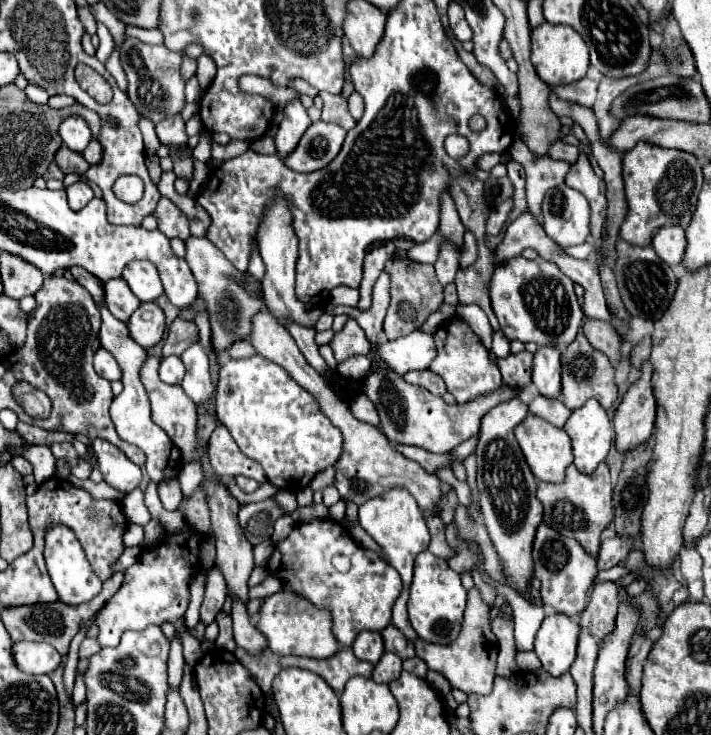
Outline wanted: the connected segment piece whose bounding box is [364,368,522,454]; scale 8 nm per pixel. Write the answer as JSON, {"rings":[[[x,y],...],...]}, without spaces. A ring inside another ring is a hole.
{"rings":[[[380,368],[376,374],[368,376],[368,380],[364,382],[364,394],[376,406],[376,412],[380,416],[380,428],[386,434],[386,438],[392,444],[418,446],[434,454],[450,452],[464,440],[476,436],[482,416],[496,404],[510,400],[518,396],[520,392],[522,390],[512,390],[510,386],[500,386],[492,394],[484,394],[484,398],[476,398],[476,402],[464,402],[464,404],[450,406],[440,396],[434,396],[420,386],[412,386],[404,382],[400,374],[394,374],[392,370],[386,370],[386,368],[384,370]]]}

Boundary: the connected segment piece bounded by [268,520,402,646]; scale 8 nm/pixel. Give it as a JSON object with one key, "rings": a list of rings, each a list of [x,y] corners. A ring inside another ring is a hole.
{"rings":[[[312,520],[306,524],[296,524],[290,536],[284,542],[280,542],[276,546],[276,552],[270,556],[268,572],[276,578],[280,576],[280,582],[284,588],[304,594],[314,606],[328,608],[334,618],[334,636],[344,646],[350,646],[354,638],[358,636],[358,632],[362,630],[376,630],[376,632],[384,630],[392,622],[392,606],[402,590],[400,574],[386,560],[382,560],[376,552],[358,546],[346,528],[332,520]],[[338,554],[344,554],[350,558],[350,568],[346,572],[338,572],[332,566],[332,558]]]}

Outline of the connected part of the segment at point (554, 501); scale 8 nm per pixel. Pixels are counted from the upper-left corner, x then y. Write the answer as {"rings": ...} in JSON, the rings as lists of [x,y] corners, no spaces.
{"rings":[[[604,462],[592,474],[580,474],[574,466],[568,466],[566,478],[560,484],[538,482],[538,500],[544,504],[544,524],[562,536],[576,538],[590,554],[598,554],[600,534],[614,518],[610,470]]]}

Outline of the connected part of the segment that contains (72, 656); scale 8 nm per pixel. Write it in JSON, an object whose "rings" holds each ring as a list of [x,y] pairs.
{"rings":[[[88,622],[86,626],[84,626],[84,630],[73,638],[70,643],[70,648],[67,654],[67,660],[64,665],[64,672],[63,672],[63,681],[66,688],[68,695],[71,697],[73,693],[74,681],[75,681],[75,671],[77,664],[79,662],[78,658],[78,650],[80,647],[80,642],[84,640],[84,634],[86,634],[86,630],[88,630],[88,626],[90,626],[92,622]]]}

